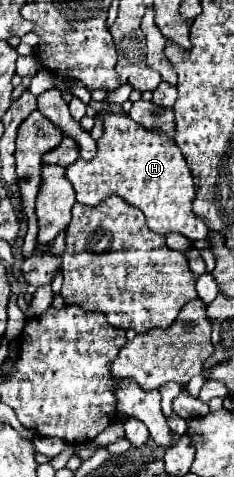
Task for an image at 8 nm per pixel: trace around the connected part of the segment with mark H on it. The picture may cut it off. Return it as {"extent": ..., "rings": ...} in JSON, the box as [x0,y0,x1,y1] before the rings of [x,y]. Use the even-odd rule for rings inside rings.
{"extent":[66,114,208,240],"rings":[[[128,114],[106,116],[104,136],[98,140],[96,158],[90,162],[76,160],[66,168],[66,176],[74,184],[76,198],[82,204],[94,206],[106,196],[118,194],[126,202],[138,206],[144,212],[148,226],[162,236],[166,232],[178,232],[188,240],[204,240],[208,234],[202,218],[192,212],[196,198],[194,180],[180,148],[166,136],[144,130],[130,120]]]}

